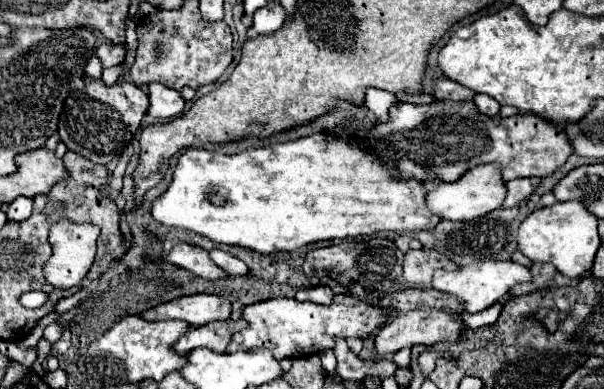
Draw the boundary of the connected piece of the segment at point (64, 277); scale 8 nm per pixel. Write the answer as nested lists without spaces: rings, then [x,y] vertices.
[[[61,219],[52,225],[49,231],[49,242],[52,244],[52,256],[44,266],[46,280],[56,288],[72,288],[80,284],[94,262],[96,254],[96,240],[100,228],[94,224],[74,224],[72,220]]]

